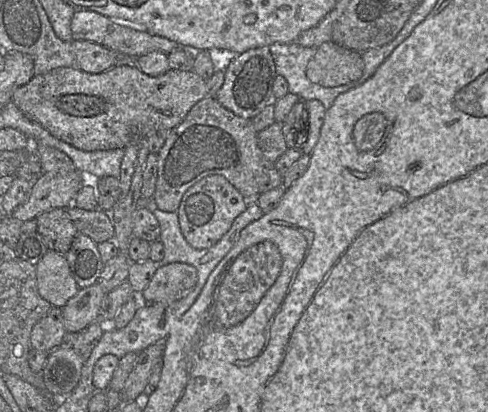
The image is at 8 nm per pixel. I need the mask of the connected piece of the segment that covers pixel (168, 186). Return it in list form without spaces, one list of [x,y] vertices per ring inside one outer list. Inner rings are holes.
[[[208,95],[202,100],[198,101],[190,109],[190,111],[187,113],[182,122],[180,122],[176,127],[169,130],[164,145],[161,147],[159,152],[157,152],[158,155],[157,181],[156,181],[155,192],[152,197],[153,208],[157,208],[164,212],[177,212],[184,193],[202,178],[214,174],[222,175],[223,177],[225,177],[241,193],[241,195],[246,200],[255,200],[255,198],[260,194],[259,193],[260,178],[262,177],[265,168],[267,166],[273,166],[273,165],[266,165],[265,163],[262,152],[257,144],[257,133],[258,132],[255,130],[251,119],[244,119],[235,115],[233,112],[223,107],[215,97]]]

